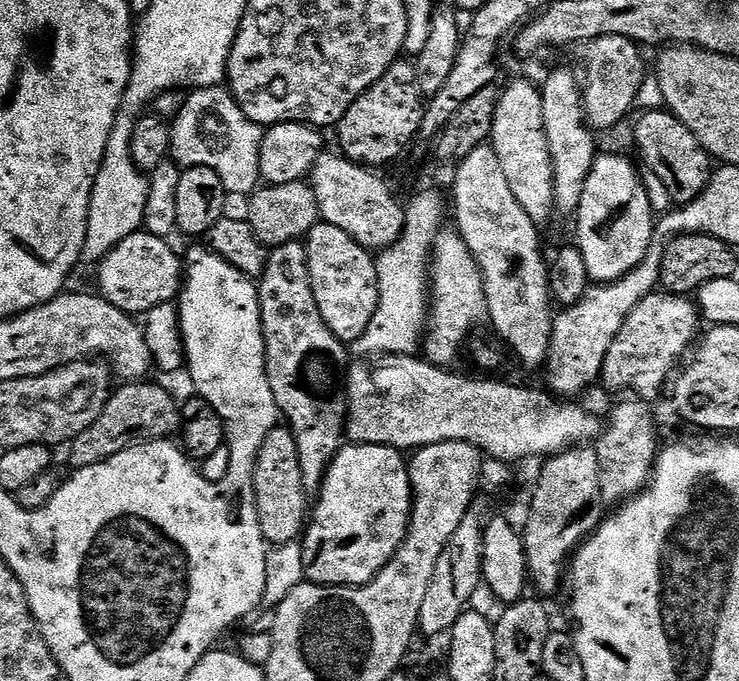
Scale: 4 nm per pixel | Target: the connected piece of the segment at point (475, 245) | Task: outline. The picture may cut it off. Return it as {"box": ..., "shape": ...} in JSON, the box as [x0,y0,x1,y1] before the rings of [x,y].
{"box":[450,146,554,369],"shape":[[[491,146],[476,148],[456,164],[457,180],[450,189],[450,204],[456,207],[455,231],[466,242],[466,246],[474,254],[478,262],[478,270],[482,274],[482,282],[486,290],[488,303],[487,319],[492,320],[497,332],[512,347],[512,352],[528,368],[543,369],[548,362],[548,347],[552,337],[554,319],[554,301],[548,285],[549,261],[544,261],[540,253],[541,229],[532,221],[530,214],[522,210],[518,198],[506,183],[506,174],[502,174],[502,166],[498,162],[498,154],[494,154]]]}

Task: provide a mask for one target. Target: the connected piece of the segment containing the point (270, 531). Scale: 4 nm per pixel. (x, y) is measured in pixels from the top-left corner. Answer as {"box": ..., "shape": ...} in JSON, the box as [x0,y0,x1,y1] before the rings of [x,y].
{"box":[252,426,310,545],"shape":[[[277,426],[266,434],[262,450],[255,456],[258,466],[252,470],[258,522],[269,545],[290,544],[301,539],[306,528],[306,517],[310,512],[310,494],[302,482],[302,466],[298,463],[298,442],[291,428]]]}

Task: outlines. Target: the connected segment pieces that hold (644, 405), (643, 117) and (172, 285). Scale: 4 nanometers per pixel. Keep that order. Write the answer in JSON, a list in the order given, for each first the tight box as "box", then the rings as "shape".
[{"box":[594,398,662,506],"shape":[[[639,398],[621,400],[624,401],[613,410],[612,417],[606,420],[594,444],[600,467],[600,493],[608,506],[619,506],[647,488],[662,447],[661,441],[656,441],[653,405]]]},{"box":[636,110,714,205],"shape":[[[667,110],[641,111],[636,120],[636,144],[647,168],[654,170],[666,190],[670,190],[673,205],[688,204],[708,183],[714,171],[714,161],[702,142],[682,126],[673,112]]]},{"box":[96,230,186,318],"shape":[[[146,230],[118,242],[99,260],[96,269],[99,295],[133,318],[154,310],[154,306],[173,303],[181,295],[186,279],[186,268],[183,263],[180,265],[179,254],[162,237]]]}]

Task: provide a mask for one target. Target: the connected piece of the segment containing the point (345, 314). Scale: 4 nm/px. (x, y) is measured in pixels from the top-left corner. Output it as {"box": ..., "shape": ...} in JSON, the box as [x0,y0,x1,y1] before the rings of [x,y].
{"box":[306,222,380,346],"shape":[[[317,222],[308,231],[306,247],[314,302],[318,302],[322,322],[330,326],[330,334],[334,334],[334,338],[338,338],[345,346],[355,345],[362,334],[366,334],[366,326],[370,326],[370,318],[374,318],[374,310],[378,310],[380,301],[373,253],[350,238],[346,230],[338,230],[338,226],[323,222]]]}

